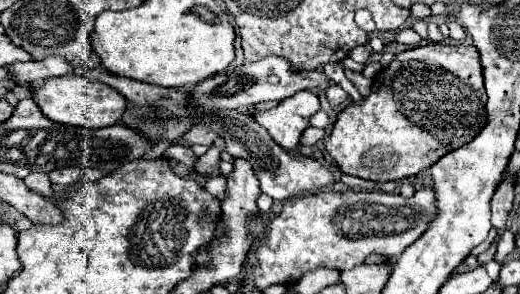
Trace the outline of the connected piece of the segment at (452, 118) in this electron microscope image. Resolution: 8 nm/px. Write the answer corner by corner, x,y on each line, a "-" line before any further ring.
427,44
411,48
393,58
383,70
383,80
377,78
367,98
349,104
337,116
325,148
339,170
351,176
373,182
417,176
483,130
487,124
485,102
483,70
475,46

